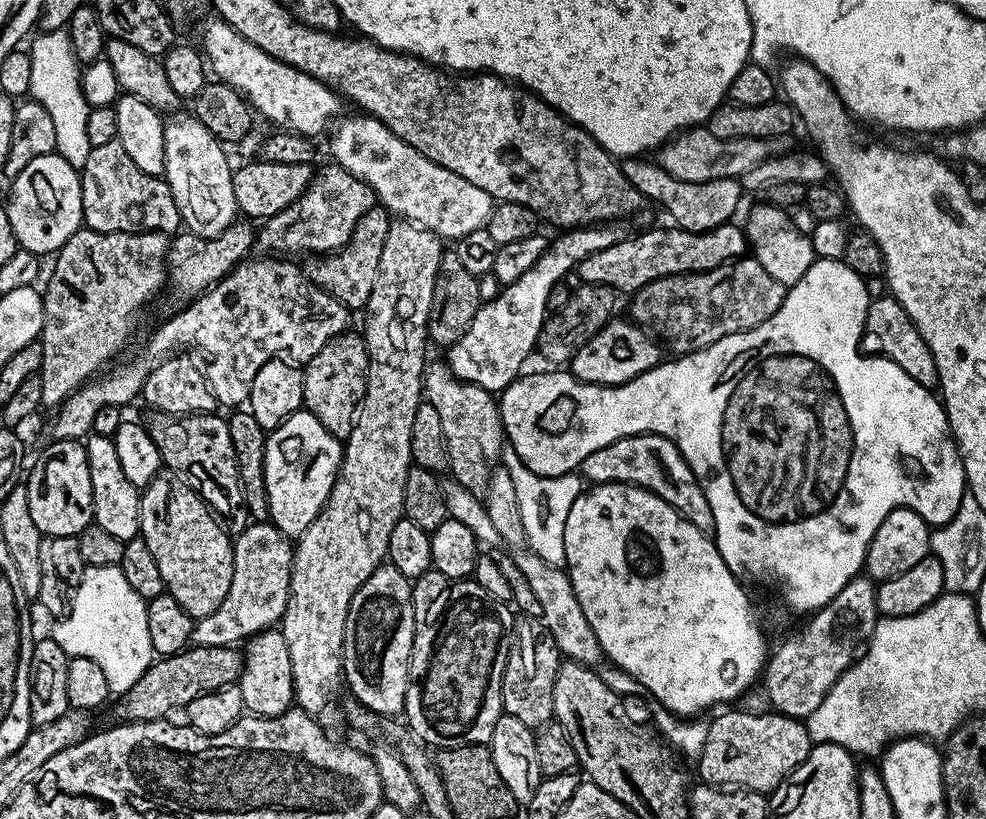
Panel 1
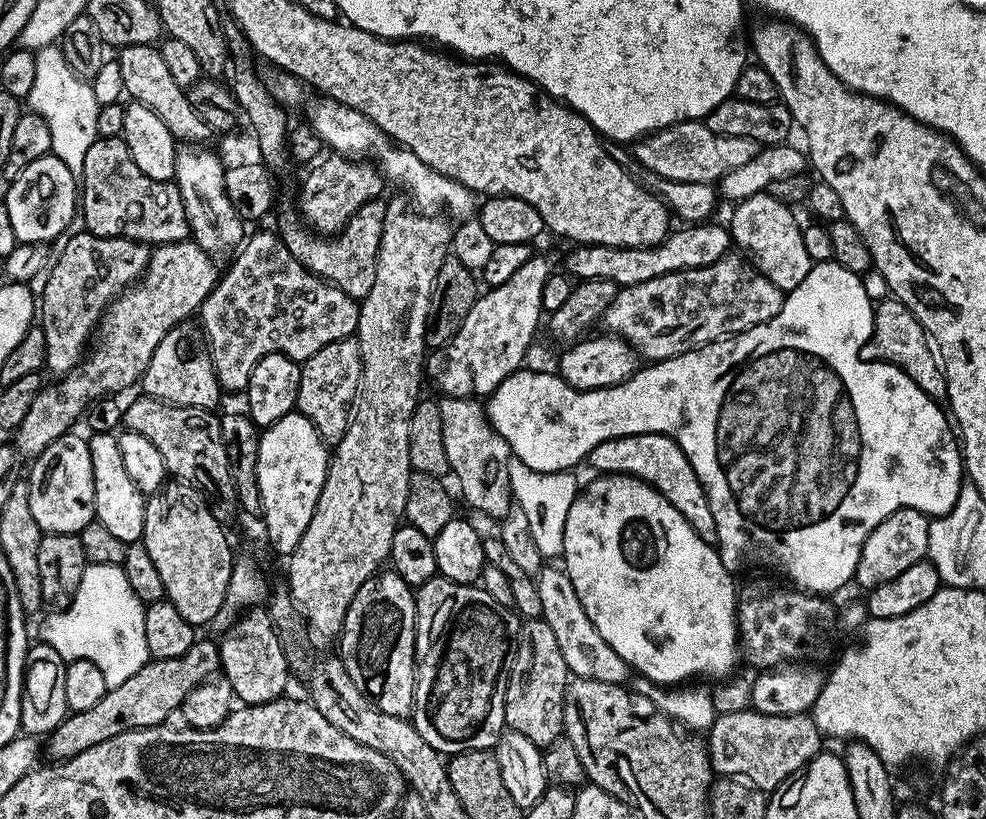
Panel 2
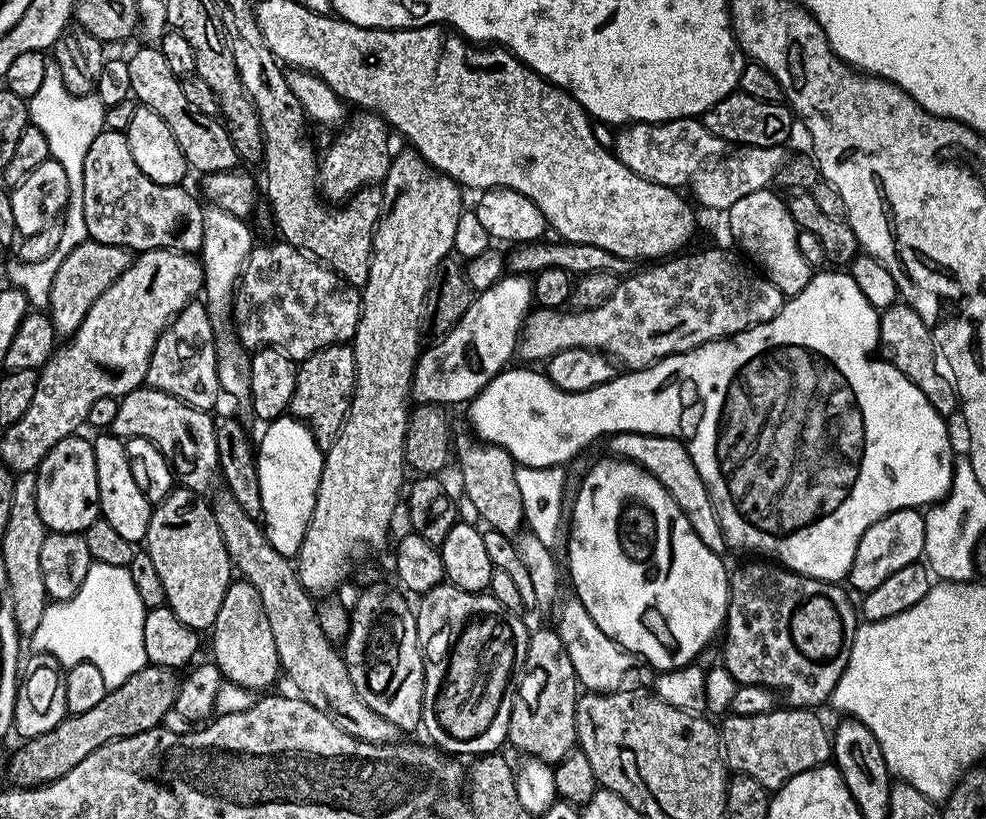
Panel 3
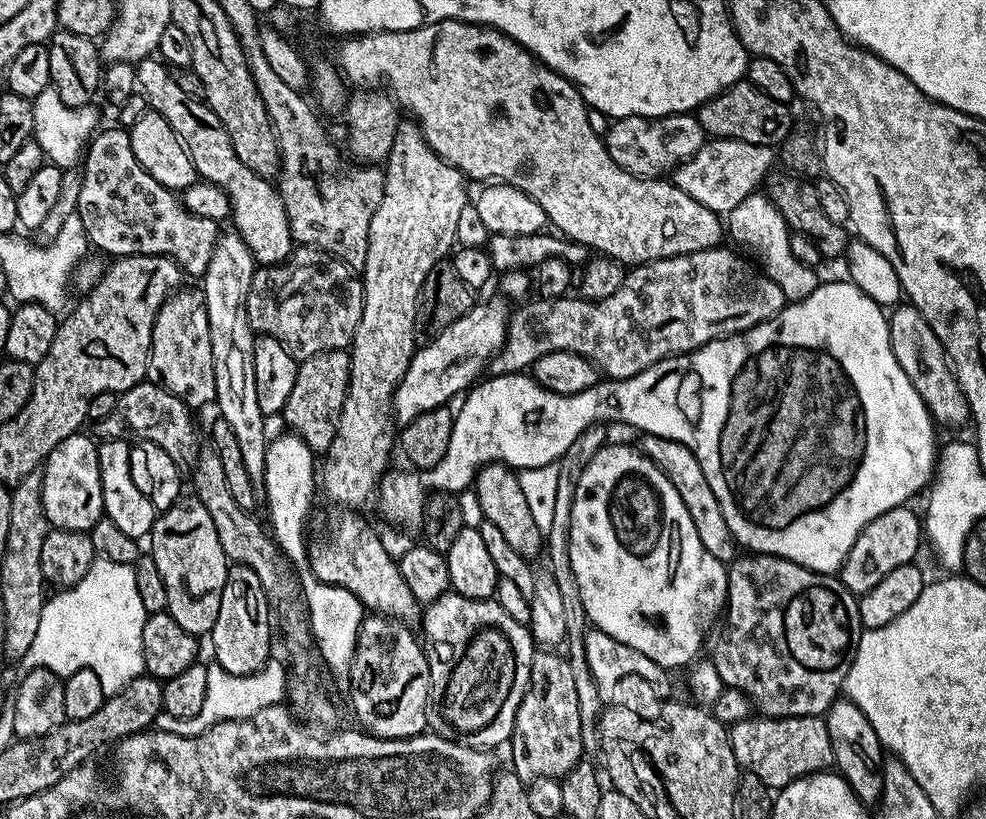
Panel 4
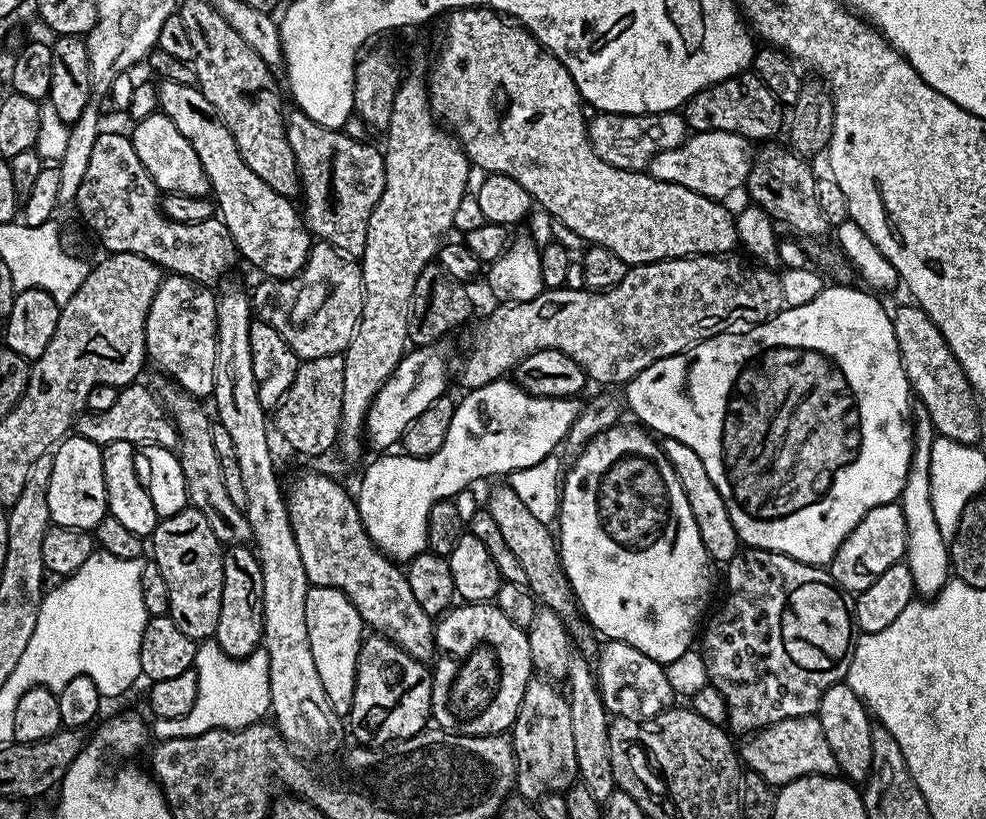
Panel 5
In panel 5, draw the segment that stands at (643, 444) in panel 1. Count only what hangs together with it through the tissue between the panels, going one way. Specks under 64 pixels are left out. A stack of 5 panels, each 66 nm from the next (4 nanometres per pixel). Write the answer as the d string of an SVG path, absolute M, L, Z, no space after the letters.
M665 439L662 447L664 457L672 465L676 477L682 482L684 493L690 502L690 510L694 514L694 522L698 522L700 537L709 557L717 565L719 565L718 563L720 566L728 565L737 552L741 551L740 536L734 530L734 522L730 522L730 514L726 510L726 502L722 502L722 494L718 494L714 482L710 482L710 474L706 474L706 466L702 466L702 458L698 458L698 454L694 454L694 450L690 450L690 446L677 440Z

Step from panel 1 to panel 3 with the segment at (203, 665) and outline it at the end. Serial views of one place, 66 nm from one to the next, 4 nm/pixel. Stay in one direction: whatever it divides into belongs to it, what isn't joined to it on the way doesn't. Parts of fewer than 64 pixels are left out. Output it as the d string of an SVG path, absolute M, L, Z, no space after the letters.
M148 664L138 674L130 674L122 686L111 689L86 714L71 714L64 717L54 730L46 730L46 734L38 734L34 738L23 741L20 749L8 760L9 785L18 788L38 788L41 784L49 784L62 774L70 774L82 758L94 754L106 742L126 738L134 734L149 732L151 728L159 728L164 720L175 709L178 676L173 669L159 668Z

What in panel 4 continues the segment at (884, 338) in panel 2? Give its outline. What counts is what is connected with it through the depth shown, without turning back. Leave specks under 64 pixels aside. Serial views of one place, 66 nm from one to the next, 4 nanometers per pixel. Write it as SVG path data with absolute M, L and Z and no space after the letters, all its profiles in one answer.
M904 302L891 309L888 316L888 329L894 358L898 366L906 370L906 378L910 378L914 390L918 390L933 421L940 426L945 424L948 428L960 428L963 424L967 425L970 413L964 392L956 380L955 371L949 367L950 361L944 352L942 342L934 334L934 330L930 330L926 318L922 318L920 311L911 302Z

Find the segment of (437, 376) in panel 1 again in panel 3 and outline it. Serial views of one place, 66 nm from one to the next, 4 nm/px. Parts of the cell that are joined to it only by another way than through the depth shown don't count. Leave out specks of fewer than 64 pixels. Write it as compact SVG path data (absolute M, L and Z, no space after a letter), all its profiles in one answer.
M457 435L454 440L454 460L460 463L460 480L464 483L464 492L473 510L488 523L489 529L501 532L503 536L515 537L525 527L522 494L518 491L516 477L518 465L506 449L468 436Z

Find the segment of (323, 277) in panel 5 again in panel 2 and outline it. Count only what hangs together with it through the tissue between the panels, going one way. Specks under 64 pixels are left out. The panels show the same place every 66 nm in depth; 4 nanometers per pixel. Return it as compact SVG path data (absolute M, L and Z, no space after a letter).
M275 231L256 232L252 236L252 252L244 252L232 265L228 272L217 280L214 290L204 299L204 304L198 309L198 324L206 337L206 347L216 365L216 377L223 382L225 393L232 392L236 384L227 380L228 376L228 340L232 348L247 362L261 360L266 354L280 352L291 360L303 362L322 346L330 346L330 342L347 340L356 336L356 327L360 321L360 305L338 290L326 280L320 279L309 268L303 268L290 254L290 250L277 242Z

